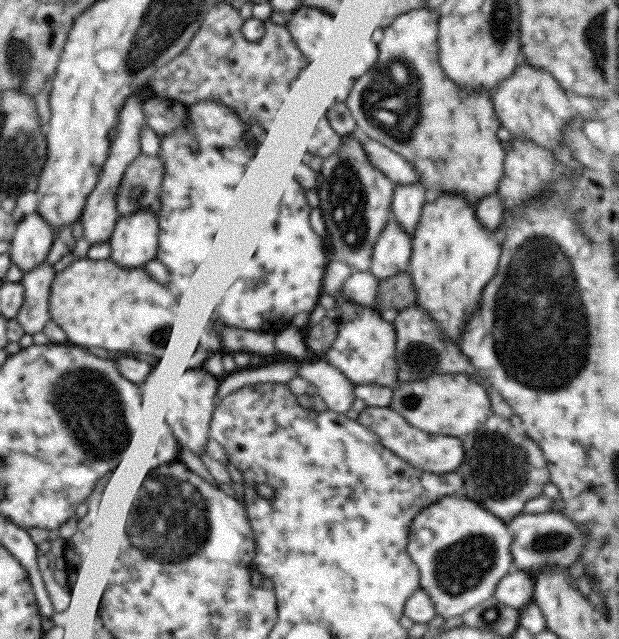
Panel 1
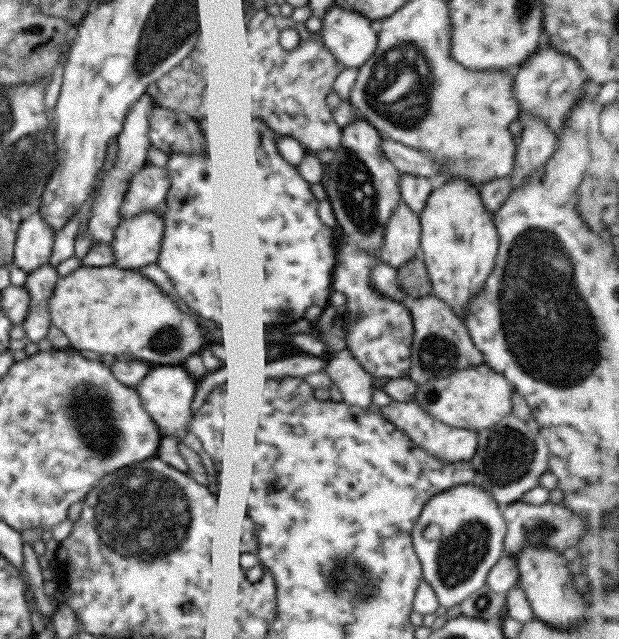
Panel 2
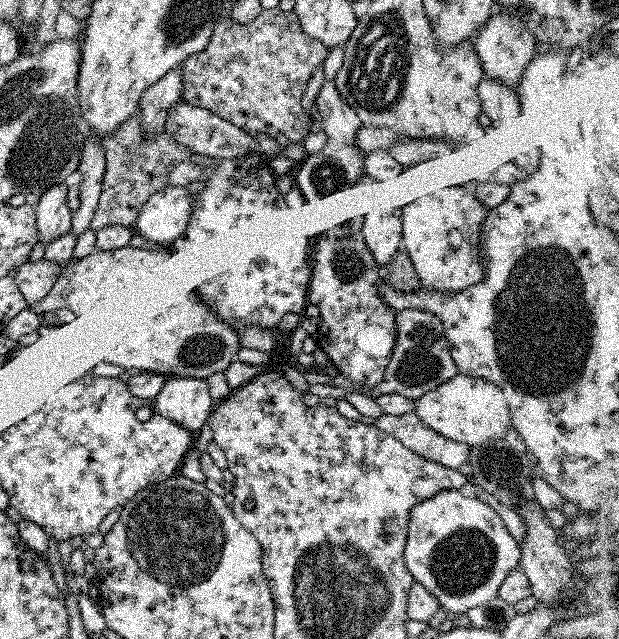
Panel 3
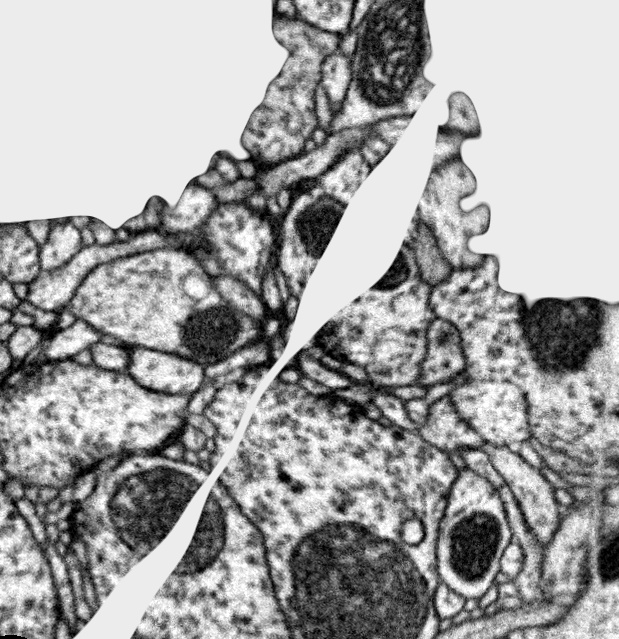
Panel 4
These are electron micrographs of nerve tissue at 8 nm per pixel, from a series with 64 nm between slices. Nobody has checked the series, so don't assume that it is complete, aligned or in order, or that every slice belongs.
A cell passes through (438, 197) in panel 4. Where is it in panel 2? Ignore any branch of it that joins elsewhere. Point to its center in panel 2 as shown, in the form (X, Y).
(458, 245)

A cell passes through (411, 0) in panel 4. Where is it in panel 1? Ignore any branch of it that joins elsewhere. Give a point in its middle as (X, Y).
(404, 102)

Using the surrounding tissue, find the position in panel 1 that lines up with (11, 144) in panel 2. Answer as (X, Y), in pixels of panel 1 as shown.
(9, 135)

